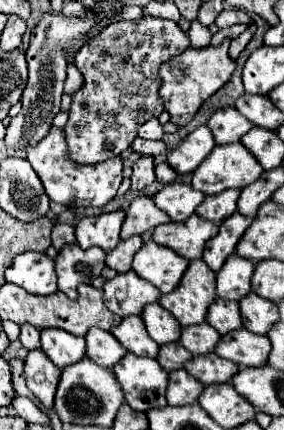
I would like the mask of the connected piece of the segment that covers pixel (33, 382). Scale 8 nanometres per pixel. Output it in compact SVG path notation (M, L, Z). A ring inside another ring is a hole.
M32 349L28 351L28 357L24 361L24 371L28 389L40 399L46 409L50 409L54 405L60 369L40 349Z

